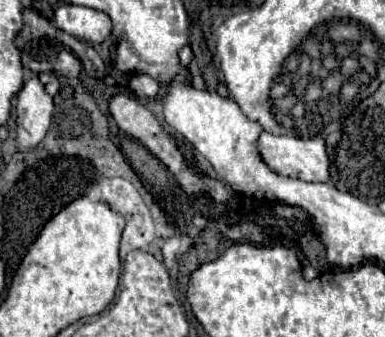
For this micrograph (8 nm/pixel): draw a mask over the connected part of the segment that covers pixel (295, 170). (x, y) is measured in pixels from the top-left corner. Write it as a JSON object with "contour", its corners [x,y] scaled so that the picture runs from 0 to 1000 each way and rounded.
{"contour":[[[683,389],[673,407],[673,454],[683,478],[725,519],[745,519],[745,525],[787,531],[787,537],[855,543],[855,460],[844,448],[839,407],[777,412],[777,407],[745,407],[745,401],[704,401]]]}

